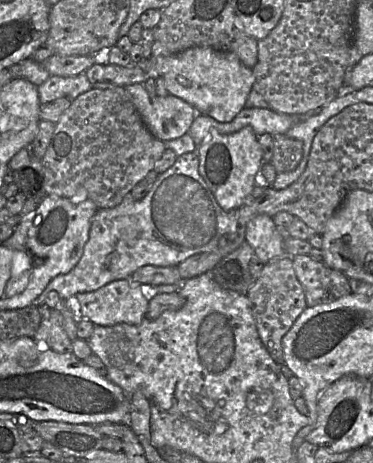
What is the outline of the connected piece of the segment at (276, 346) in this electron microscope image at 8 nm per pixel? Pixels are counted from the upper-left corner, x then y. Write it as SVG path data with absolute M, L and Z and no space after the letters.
M286 254L264 264L259 277L246 295L264 346L277 364L285 365L283 336L307 307L304 290L296 277L292 256Z

